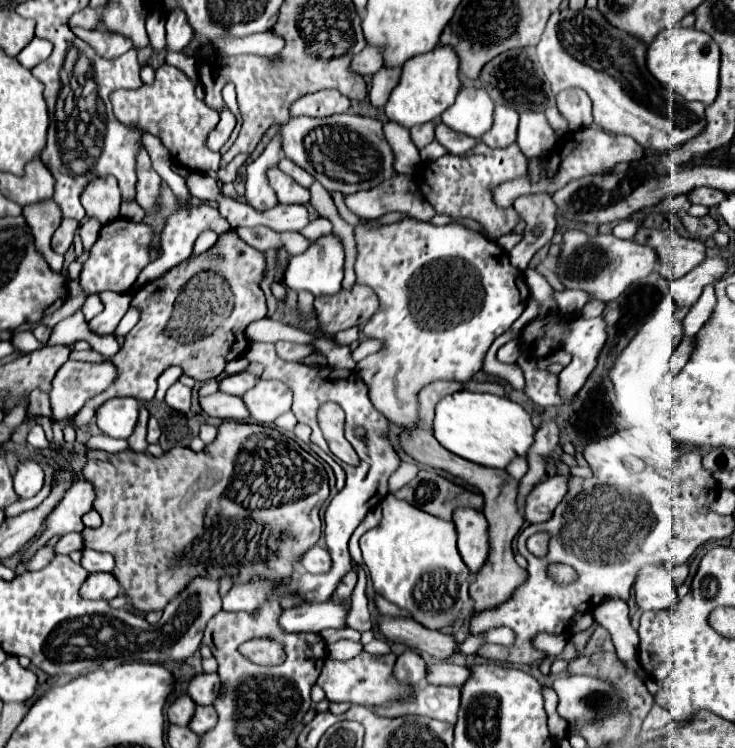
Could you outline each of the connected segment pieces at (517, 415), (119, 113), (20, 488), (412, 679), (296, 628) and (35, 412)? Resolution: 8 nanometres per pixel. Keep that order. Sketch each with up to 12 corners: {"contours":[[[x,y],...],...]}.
{"contours":[[[469,390],[437,404],[433,432],[489,468],[535,440],[517,402]],[[165,64],[115,90],[121,124],[157,136],[193,172],[219,170],[205,146],[219,114]],[[33,460],[19,462],[13,486],[21,498],[43,486],[43,468]],[[417,652],[397,658],[395,678],[419,686],[427,664]],[[303,604],[281,614],[287,632],[347,628],[345,604]],[[35,388],[31,392],[25,422],[51,416],[49,396]]]}

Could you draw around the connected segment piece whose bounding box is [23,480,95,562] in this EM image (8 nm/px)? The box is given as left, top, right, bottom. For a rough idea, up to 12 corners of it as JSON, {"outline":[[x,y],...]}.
{"outline":[[79,480],[47,518],[47,528],[23,552],[29,560],[53,536],[83,532],[95,488]]}

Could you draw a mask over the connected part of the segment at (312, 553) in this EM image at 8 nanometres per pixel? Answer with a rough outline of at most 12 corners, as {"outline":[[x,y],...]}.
{"outline":[[315,546],[301,558],[311,574],[327,572],[329,552]]}

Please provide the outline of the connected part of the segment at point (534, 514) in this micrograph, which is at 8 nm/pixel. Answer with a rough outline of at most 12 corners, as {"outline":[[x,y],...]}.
{"outline":[[567,476],[537,484],[525,498],[529,524],[549,520],[567,492]]}

